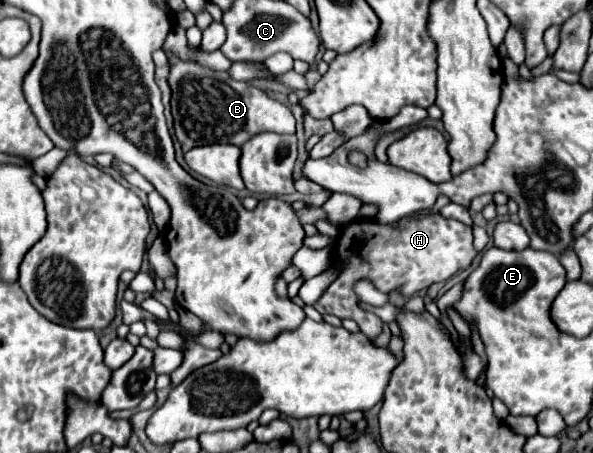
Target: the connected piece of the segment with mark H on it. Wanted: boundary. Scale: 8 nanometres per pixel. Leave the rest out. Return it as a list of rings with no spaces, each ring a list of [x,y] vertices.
[[[420,216],[419,219],[400,220],[398,226],[382,226],[372,220],[358,220],[344,226],[342,236],[338,238],[336,258],[342,266],[340,276],[328,286],[326,298],[320,298],[313,307],[320,314],[334,314],[338,318],[352,318],[360,330],[374,340],[382,330],[382,320],[370,312],[362,312],[358,308],[358,298],[352,290],[358,278],[368,278],[380,292],[390,292],[400,288],[404,294],[414,294],[418,290],[426,290],[430,284],[450,278],[454,272],[464,270],[476,256],[472,248],[472,228],[458,222],[434,216]]]

